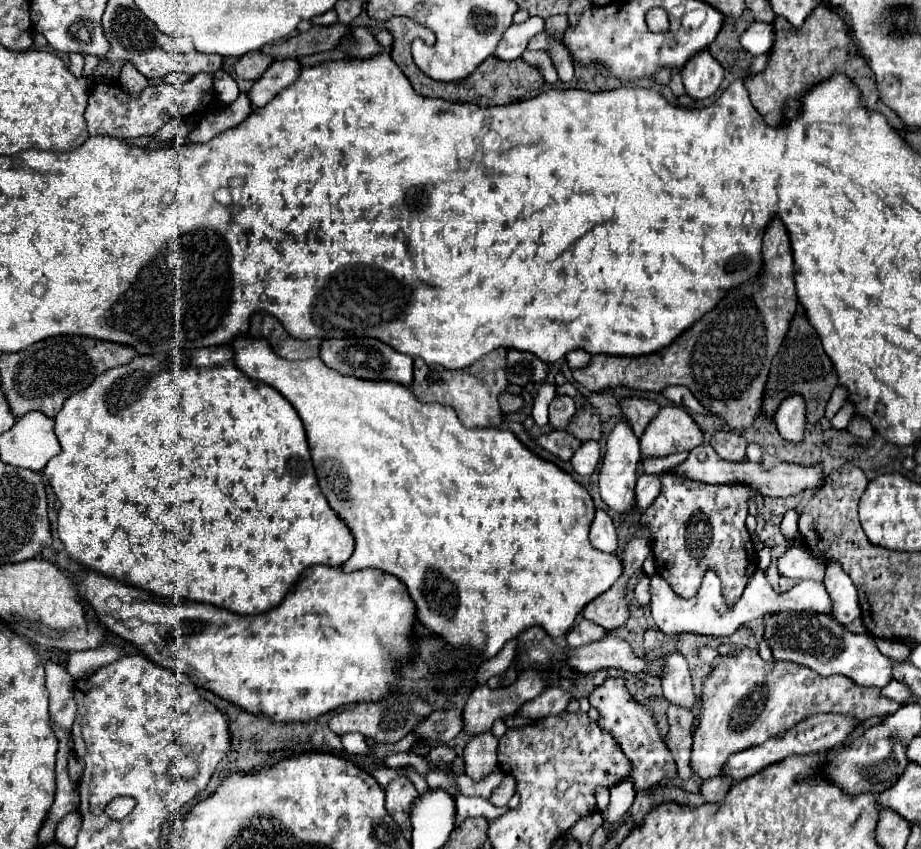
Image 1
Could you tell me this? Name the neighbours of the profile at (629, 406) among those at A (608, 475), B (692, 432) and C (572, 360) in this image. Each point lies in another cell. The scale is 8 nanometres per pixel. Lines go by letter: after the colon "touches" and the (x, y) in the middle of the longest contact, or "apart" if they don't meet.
A: touches (632, 430)
B: touches (649, 423)
C: apart

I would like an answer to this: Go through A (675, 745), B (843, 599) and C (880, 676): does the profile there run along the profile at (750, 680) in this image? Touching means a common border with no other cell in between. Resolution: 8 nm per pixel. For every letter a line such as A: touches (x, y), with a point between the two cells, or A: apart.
A: touches (690, 751)
B: apart
C: touches (828, 675)

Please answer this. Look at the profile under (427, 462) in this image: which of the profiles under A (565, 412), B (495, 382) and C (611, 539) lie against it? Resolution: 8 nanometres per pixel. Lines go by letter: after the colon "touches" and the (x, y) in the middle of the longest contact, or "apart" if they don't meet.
A: apart
B: touches (453, 409)
C: touches (589, 538)

